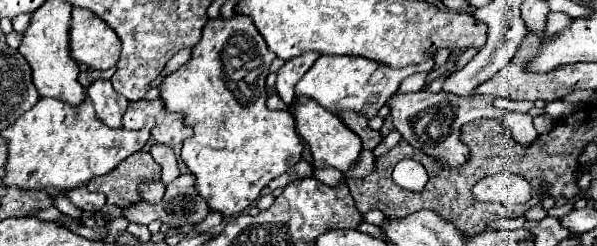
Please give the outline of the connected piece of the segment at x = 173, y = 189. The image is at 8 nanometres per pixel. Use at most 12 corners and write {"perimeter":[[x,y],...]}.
{"perimeter":[[193,175],[167,185],[159,205],[137,203],[123,211],[133,223],[159,219],[171,227],[201,223],[207,201]]}

